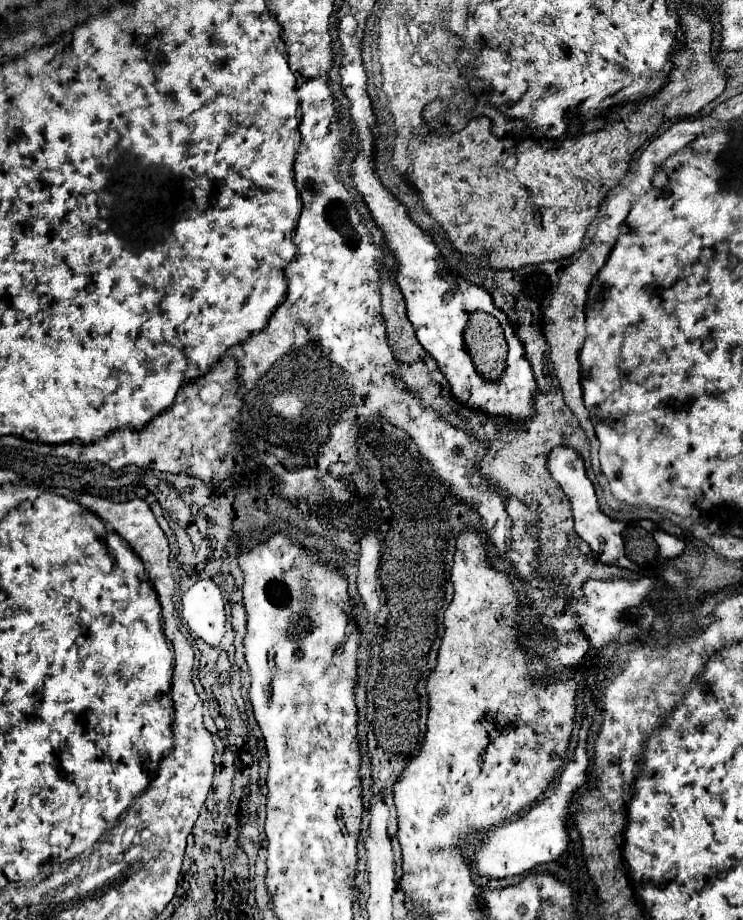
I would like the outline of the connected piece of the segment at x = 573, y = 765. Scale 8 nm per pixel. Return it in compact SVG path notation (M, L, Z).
M584 738L578 740L574 758L576 760L568 760L564 764L564 770L562 770L558 782L554 782L550 786L550 790L546 792L546 798L542 802L530 806L530 810L524 816L488 830L486 842L480 842L474 848L474 866L476 866L478 874L488 876L488 878L516 876L516 874L522 874L522 872L534 868L536 864L556 860L566 850L568 840L570 840L568 830L566 830L566 824L570 818L570 804L572 804L572 798L578 794L578 790L582 790L588 784L590 758L586 752Z

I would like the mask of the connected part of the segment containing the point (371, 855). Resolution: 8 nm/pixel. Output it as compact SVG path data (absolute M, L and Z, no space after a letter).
M372 798L370 806L370 826L364 840L368 854L368 872L370 886L374 890L374 904L390 904L390 898L396 890L394 880L394 854L392 844L386 834L388 806L378 798Z

